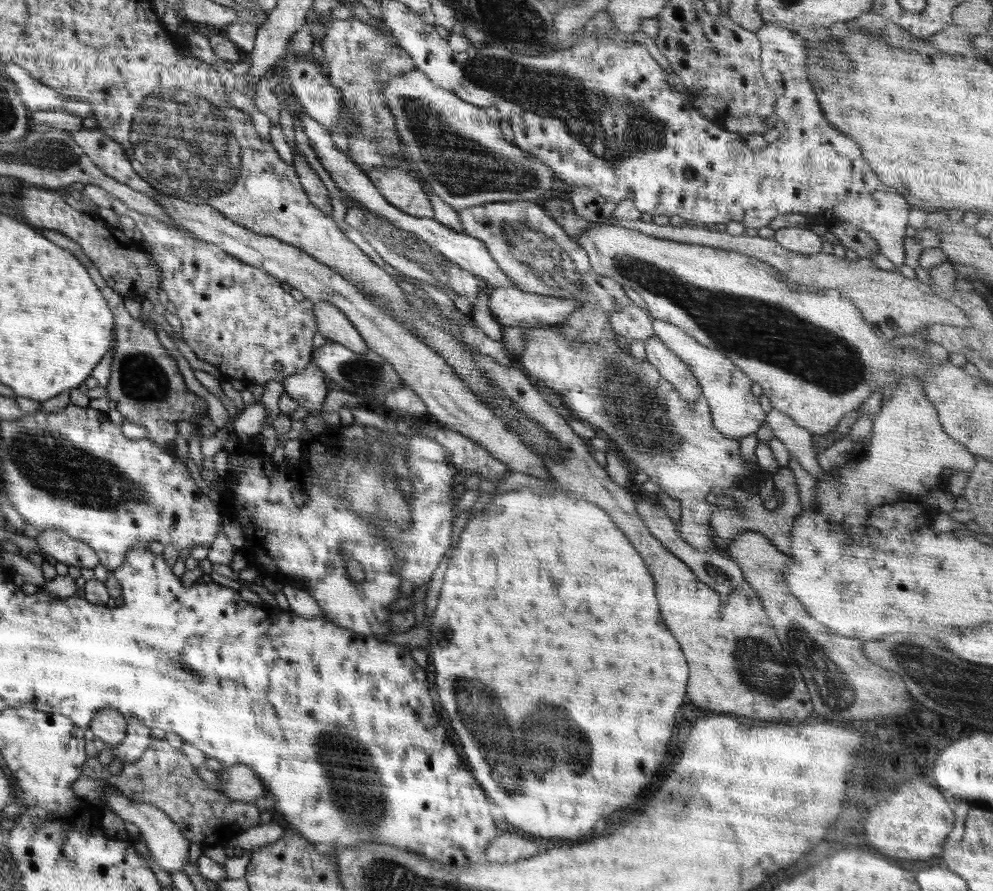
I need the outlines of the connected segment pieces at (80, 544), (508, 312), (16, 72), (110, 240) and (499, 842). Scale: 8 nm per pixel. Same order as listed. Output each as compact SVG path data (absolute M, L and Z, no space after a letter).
M58 529L40 531L37 540L43 555L50 555L56 561L78 568L94 568L100 564L96 552L84 541L71 537Z
M489 287L488 294L488 308L491 315L504 330L520 326L556 325L576 309L582 309L584 306L577 299L560 299L538 293L528 293L520 291L516 287Z
M13 62L3 63L6 75L10 77L18 87L23 99L23 104L28 109L37 110L61 110L62 102L67 101L63 94L46 86L42 81L36 80L27 70Z
M23 185L20 191L14 193L19 200L19 210L28 224L36 228L50 228L62 232L68 239L80 245L84 254L100 270L102 278L106 280L106 286L113 288L123 299L136 298L140 301L148 295L150 288L162 289L160 270L155 263L146 258L146 249L137 235L114 228L101 216L77 211L55 190Z
M498 834L498 838L491 841L492 844L486 847L484 861L488 862L518 862L524 858L532 858L538 852L538 846L522 838L518 834Z

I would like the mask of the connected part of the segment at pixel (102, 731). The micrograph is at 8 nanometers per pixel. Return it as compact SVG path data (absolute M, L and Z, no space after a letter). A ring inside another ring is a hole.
M104 708L96 714L89 729L106 745L120 745L127 736L128 719L114 708Z

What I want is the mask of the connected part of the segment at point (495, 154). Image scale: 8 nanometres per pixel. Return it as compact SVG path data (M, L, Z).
M418 68L389 80L388 84L381 88L381 95L394 115L408 160L423 177L423 182L448 206L461 211L484 203L568 197L570 186L536 156L518 148L514 142L507 141L500 126L491 121L486 108L464 102L456 93L432 84Z

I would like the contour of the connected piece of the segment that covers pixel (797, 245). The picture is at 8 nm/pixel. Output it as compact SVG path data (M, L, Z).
M782 228L775 232L774 240L782 248L802 256L816 255L822 251L824 239L809 228Z

